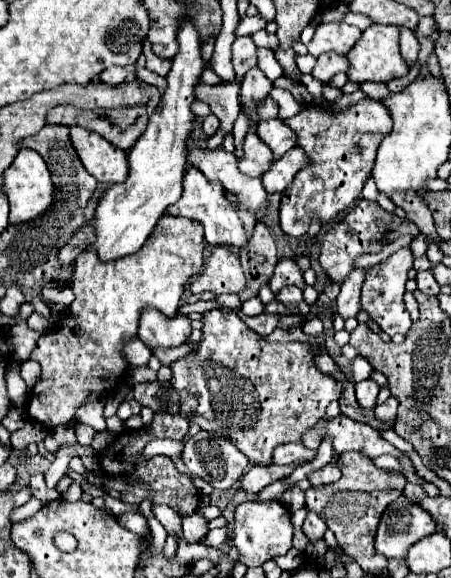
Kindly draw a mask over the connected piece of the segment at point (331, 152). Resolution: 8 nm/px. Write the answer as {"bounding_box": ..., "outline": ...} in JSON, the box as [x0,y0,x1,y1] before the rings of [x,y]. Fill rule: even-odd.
{"bounding_box":[280,101,390,237],"outline":[[[360,101],[346,111],[328,113],[318,107],[302,107],[302,111],[284,123],[298,135],[298,145],[310,157],[310,165],[302,169],[282,193],[280,227],[290,237],[302,237],[308,231],[314,213],[324,215],[324,221],[336,219],[360,197],[364,181],[370,177],[376,151],[386,137],[390,111],[378,101]]]}

